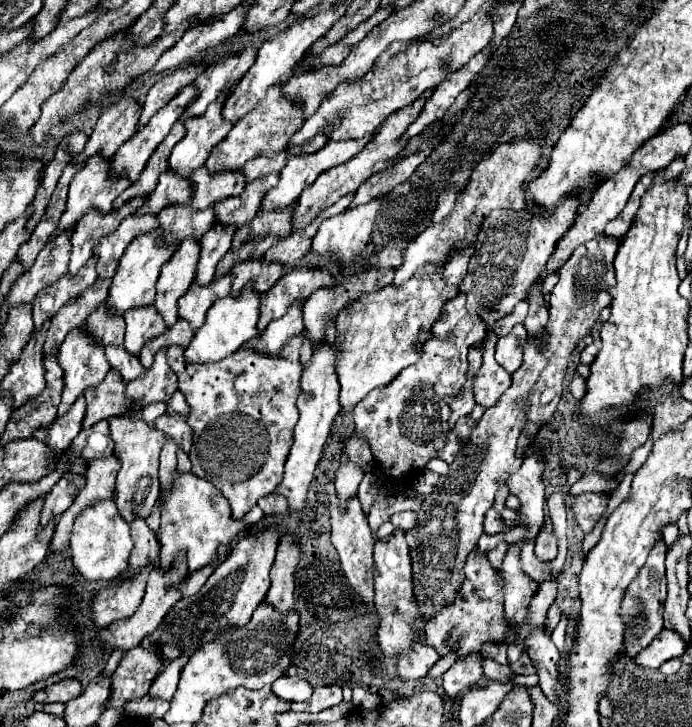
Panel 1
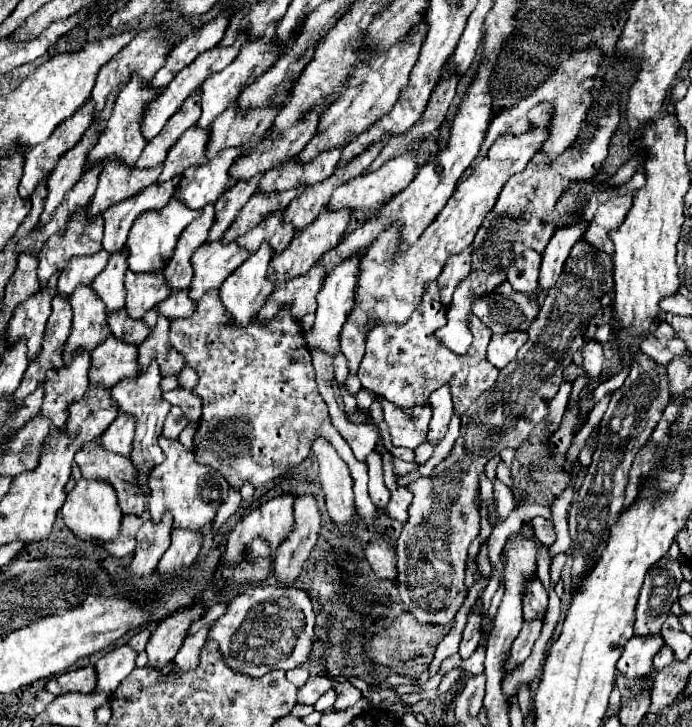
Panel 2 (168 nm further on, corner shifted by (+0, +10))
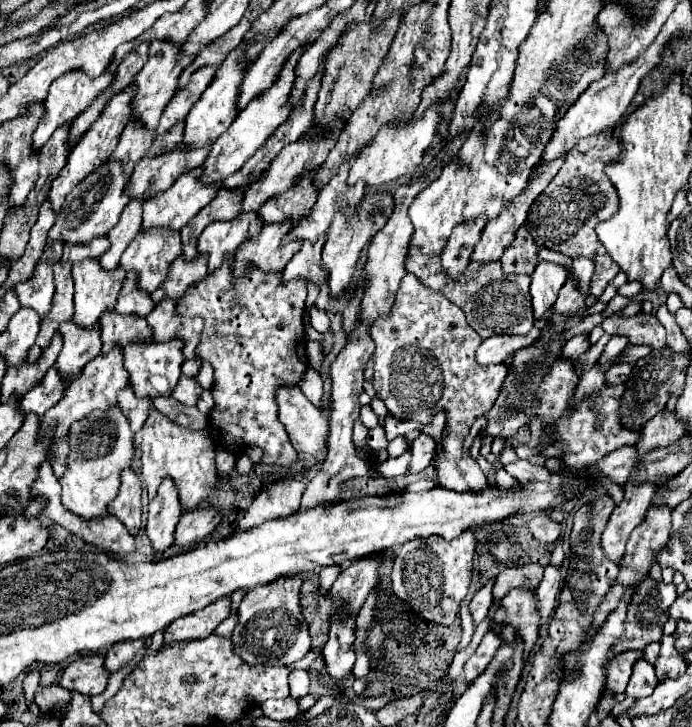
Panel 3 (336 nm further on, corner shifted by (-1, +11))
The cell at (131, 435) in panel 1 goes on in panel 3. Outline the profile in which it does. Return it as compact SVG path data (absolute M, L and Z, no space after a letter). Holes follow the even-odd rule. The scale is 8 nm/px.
M173 339L173 341L147 341L147 345L125 345L123 357L125 357L125 369L129 371L129 381L137 393L137 397L159 397L159 395L169 395L171 389L177 385L181 377L181 365L185 361L183 357L183 341Z

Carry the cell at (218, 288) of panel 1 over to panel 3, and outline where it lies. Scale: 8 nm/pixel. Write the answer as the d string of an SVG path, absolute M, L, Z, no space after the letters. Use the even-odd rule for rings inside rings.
M241 213L233 221L215 221L199 237L199 253L209 257L209 271L223 263L225 253L235 253L243 241L255 237L263 227L259 213ZM251 229L251 233L249 233Z

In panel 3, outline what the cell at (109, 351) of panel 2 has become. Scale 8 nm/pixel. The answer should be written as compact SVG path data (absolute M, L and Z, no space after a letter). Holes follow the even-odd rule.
M115 311L105 313L99 321L101 325L101 341L103 341L103 353L113 349L113 345L119 341L121 345L127 345L131 341L149 341L153 337L147 321L143 317L121 317Z

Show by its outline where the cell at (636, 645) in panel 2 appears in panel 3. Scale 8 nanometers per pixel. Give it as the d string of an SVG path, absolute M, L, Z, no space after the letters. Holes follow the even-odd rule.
M625 651L609 661L609 665L607 665L607 691L611 691L613 695L625 693L633 663L639 657L643 657L641 651Z

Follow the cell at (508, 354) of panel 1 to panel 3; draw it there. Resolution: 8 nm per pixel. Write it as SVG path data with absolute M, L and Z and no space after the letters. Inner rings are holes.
M533 327L529 335L497 335L497 337L489 337L479 345L479 349L475 353L475 359L479 361L479 365L503 363L503 359L509 353L531 345L537 337L539 337L537 327Z

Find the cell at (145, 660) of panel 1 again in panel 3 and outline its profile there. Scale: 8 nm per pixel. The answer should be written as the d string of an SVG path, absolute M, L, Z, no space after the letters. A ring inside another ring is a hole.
M221 597L201 611L175 619L165 629L165 645L173 645L185 639L209 637L219 627L219 623L225 621L229 615L231 615L231 597Z

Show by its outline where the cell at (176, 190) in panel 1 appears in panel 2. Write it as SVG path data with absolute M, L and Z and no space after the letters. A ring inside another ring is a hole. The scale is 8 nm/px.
M192 126L188 132L184 132L168 152L158 182L168 182L180 176L188 166L202 166L204 162L208 162L204 154L206 142L208 142L208 130Z

